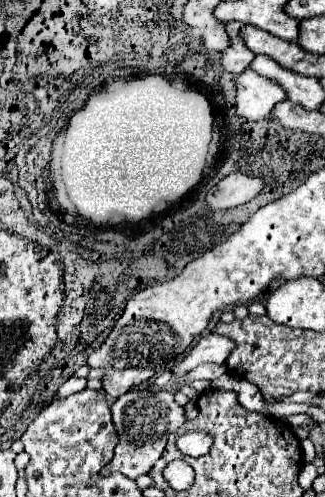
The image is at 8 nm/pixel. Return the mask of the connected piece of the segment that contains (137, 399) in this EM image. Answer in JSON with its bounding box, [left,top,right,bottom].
[105,390,185,478]

